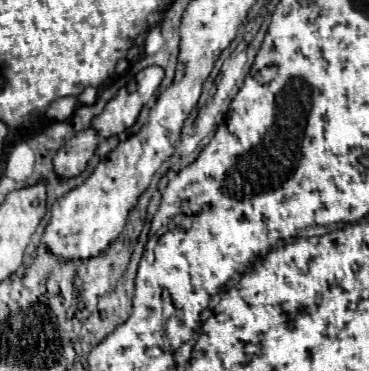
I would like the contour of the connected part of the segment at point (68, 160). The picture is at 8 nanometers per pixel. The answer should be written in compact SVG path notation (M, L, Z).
M86 129L76 133L58 153L54 155L54 173L60 175L62 179L78 177L84 169L90 157L96 151L98 145L98 135L94 129Z

